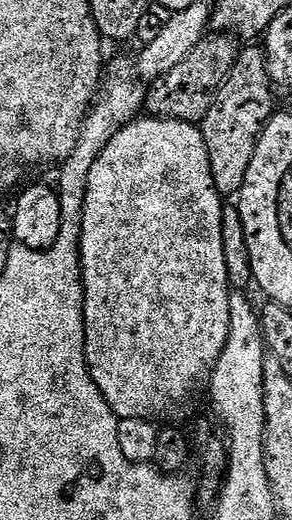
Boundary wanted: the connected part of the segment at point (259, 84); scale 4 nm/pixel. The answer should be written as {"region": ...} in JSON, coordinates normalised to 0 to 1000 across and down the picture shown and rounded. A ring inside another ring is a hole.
{"region":[[[860,88],[836,90],[791,133],[784,154],[736,192],[709,225],[692,229],[688,248],[712,281],[723,283],[723,321],[736,338],[736,360],[767,377],[815,375],[839,354],[853,315],[880,292],[887,260],[932,219],[945,217],[942,181],[928,175],[935,152],[914,123],[911,98]]]}

